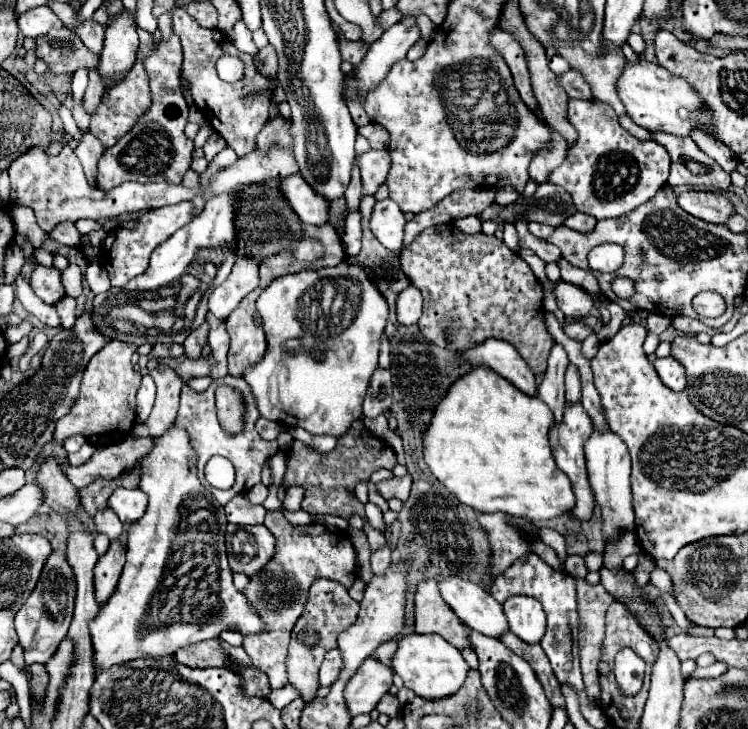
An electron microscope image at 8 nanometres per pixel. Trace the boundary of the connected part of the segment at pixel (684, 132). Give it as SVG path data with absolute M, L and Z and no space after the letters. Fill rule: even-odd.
M640 59L638 63L626 63L626 69L618 79L618 95L620 95L628 115L634 119L634 123L638 123L640 127L644 127L648 131L654 131L654 133L662 131L662 133L670 133L676 137L690 137L692 131L700 129L708 135L714 135L710 123L698 121L698 115L706 109L702 97L696 93L696 89L692 85L688 85L688 81L672 75L662 65L650 63L646 59ZM680 107L688 109L690 117L682 119L678 115Z

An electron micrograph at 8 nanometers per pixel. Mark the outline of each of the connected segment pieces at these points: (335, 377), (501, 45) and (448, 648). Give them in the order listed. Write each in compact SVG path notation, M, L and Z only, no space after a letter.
M336 265L336 267L326 267L326 269L310 269L310 271L300 271L300 273L292 273L292 275L284 275L272 281L272 285L268 289L262 291L262 295L258 297L256 303L260 315L262 315L262 327L266 333L266 355L260 363L256 363L252 369L246 369L244 379L246 383L252 387L258 411L262 417L282 423L286 427L302 427L312 435L332 435L332 437L342 437L350 425L356 419L362 419L362 401L370 383L370 377L374 373L374 369L378 367L378 349L380 349L380 335L384 333L384 325L388 319L388 305L384 301L384 297L380 297L380 293L376 293L376 287L368 281L366 273L360 271L360 265Z
M496 29L496 33L492 33L492 43L496 45L496 51L508 61L508 67L514 77L514 85L516 85L522 101L528 105L528 109L536 111L538 101L536 101L532 85L530 85L530 71L528 71L528 63L524 57L524 49L510 33L506 33L502 29Z
M418 633L402 637L398 641L398 651L392 659L392 667L394 667L396 675L402 677L404 687L408 687L418 697L428 699L428 701L438 701L438 699L456 695L458 689L464 685L464 679L470 671L462 653L454 645L450 645L444 637L418 635Z

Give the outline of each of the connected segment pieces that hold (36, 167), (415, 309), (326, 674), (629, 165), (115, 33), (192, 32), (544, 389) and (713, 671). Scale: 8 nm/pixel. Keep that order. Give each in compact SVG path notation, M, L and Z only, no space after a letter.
M64 145L62 153L56 157L50 157L44 153L42 147L32 147L26 153L22 153L16 161L10 165L10 183L12 189L18 193L18 205L30 207L36 213L38 225L48 233L56 227L60 221L78 221L78 219L112 219L126 213L138 213L148 211L164 205L176 205L182 201L192 201L202 189L190 189L184 185L172 185L172 183L124 183L108 193L100 189L92 189L84 177L82 165L74 153L72 147Z
M414 285L406 287L396 299L396 307L398 307L398 321L402 325L416 323L422 315L422 295L420 295L420 291Z
M332 649L326 653L320 667L320 685L332 685L338 681L342 671L342 655L340 649Z
M570 99L568 115L578 131L578 141L568 149L564 163L556 171L552 171L550 183L564 187L572 195L578 211L592 215L598 221L620 217L624 213L630 213L644 201L650 201L666 185L670 173L670 155L666 153L666 149L656 141L640 141L632 137L626 129L620 127L618 117L610 105L606 105L600 99L588 99L588 101Z
M128 9L110 17L106 25L104 49L100 53L100 67L98 67L98 71L106 81L106 87L112 87L116 85L116 81L122 81L132 69L140 43L136 27L138 25L134 21L134 15Z
M184 9L174 11L174 25L172 29L178 33L184 49L184 65L182 75L190 81L190 93L196 103L196 107L204 113L206 121L216 129L236 151L236 155L244 157L244 153L250 153L256 149L256 137L268 121L268 107L270 107L270 85L266 77L262 77L256 71L254 59L246 53L240 53L236 47L230 45L230 55L238 55L246 65L246 75L238 83L224 83L216 75L216 59L224 55L224 33L216 29L202 29Z
M554 345L550 359L548 359L548 371L544 373L542 383L538 385L538 397L550 407L554 413L556 423L560 423L564 413L564 371L568 365L568 357L562 345Z
M718 661L718 663L714 663L714 665L710 665L710 667L698 667L696 671L694 671L694 679L696 677L710 677L710 679L714 679L714 677L720 677L724 671L728 669L728 665L726 663L722 663L722 661Z

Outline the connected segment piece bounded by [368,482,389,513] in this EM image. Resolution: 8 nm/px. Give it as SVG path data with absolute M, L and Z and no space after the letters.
M368 483L368 500L378 506L384 513L389 510L387 501L379 494L377 487L374 483Z

